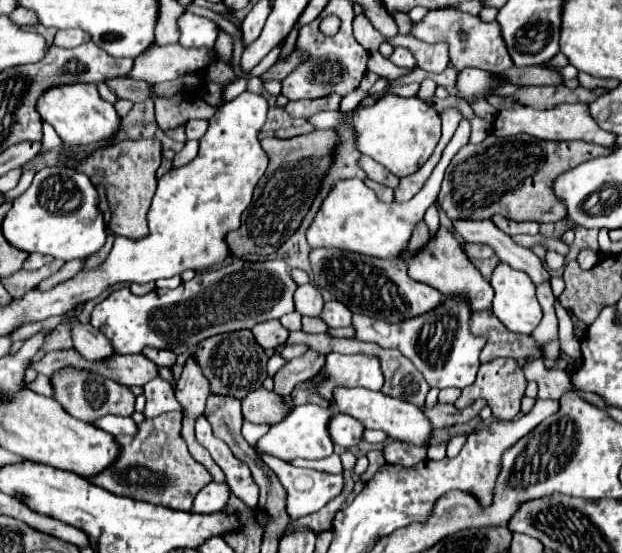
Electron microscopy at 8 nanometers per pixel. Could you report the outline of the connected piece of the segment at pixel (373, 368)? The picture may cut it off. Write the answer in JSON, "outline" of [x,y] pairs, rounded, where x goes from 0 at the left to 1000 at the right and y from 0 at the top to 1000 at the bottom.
{"outline":[[[526,640],[523,662],[513,673],[516,687],[497,684],[474,698],[474,705],[510,709],[535,734],[535,702],[585,700],[600,707],[611,707],[617,694],[617,678],[606,647],[600,644],[551,644],[551,640]]]}

